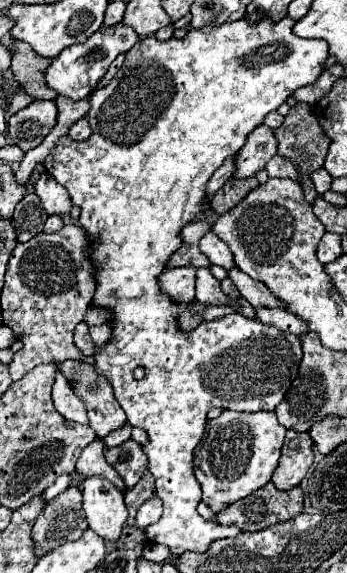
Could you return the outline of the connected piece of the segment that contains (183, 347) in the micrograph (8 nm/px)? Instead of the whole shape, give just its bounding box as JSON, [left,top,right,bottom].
[44,17,328,557]

